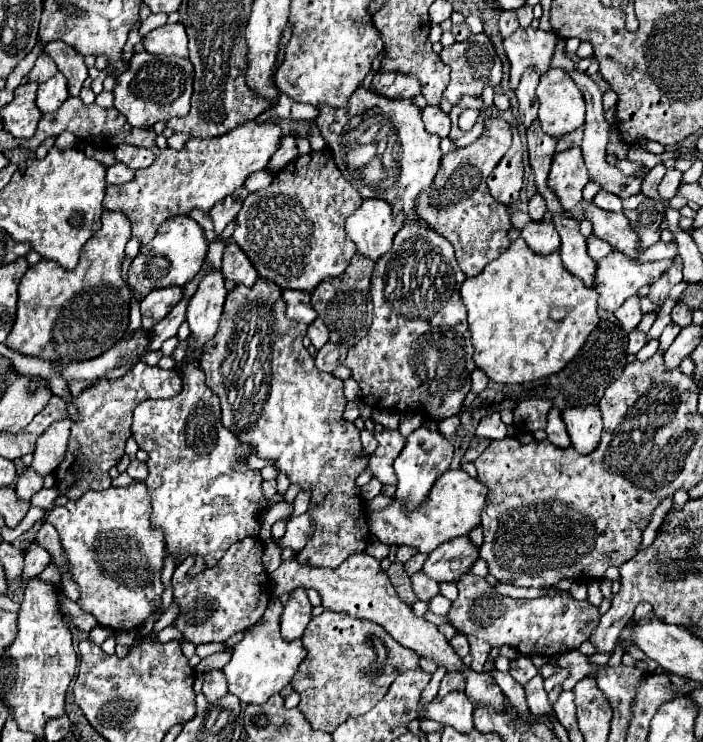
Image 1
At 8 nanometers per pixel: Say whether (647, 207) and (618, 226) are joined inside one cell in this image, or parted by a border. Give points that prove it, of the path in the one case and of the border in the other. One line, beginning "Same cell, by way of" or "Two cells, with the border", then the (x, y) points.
Two cells, with the border (623, 212), (630, 221), (635, 233), (638, 233), (639, 249), (641, 251)

